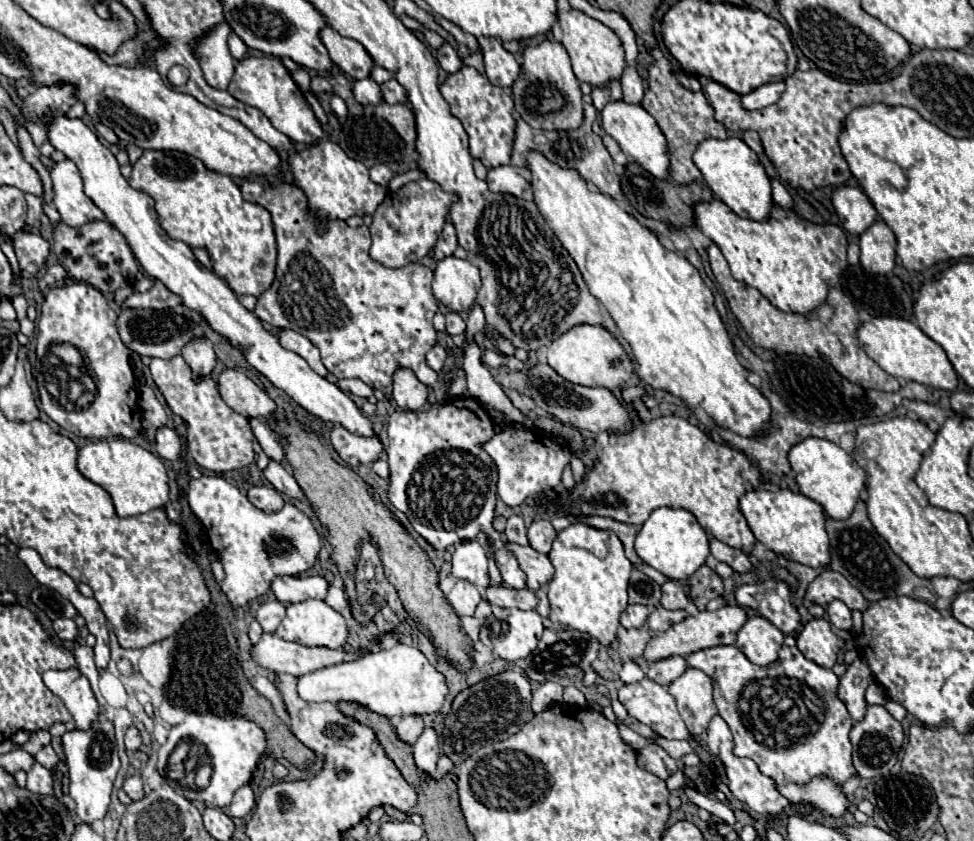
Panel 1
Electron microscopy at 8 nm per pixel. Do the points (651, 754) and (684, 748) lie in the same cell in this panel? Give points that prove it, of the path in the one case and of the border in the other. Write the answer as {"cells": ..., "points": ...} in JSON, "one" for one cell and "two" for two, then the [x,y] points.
{"cells":"two","points":[[650,743],[657,743],[671,758],[674,758],[680,764]]}

